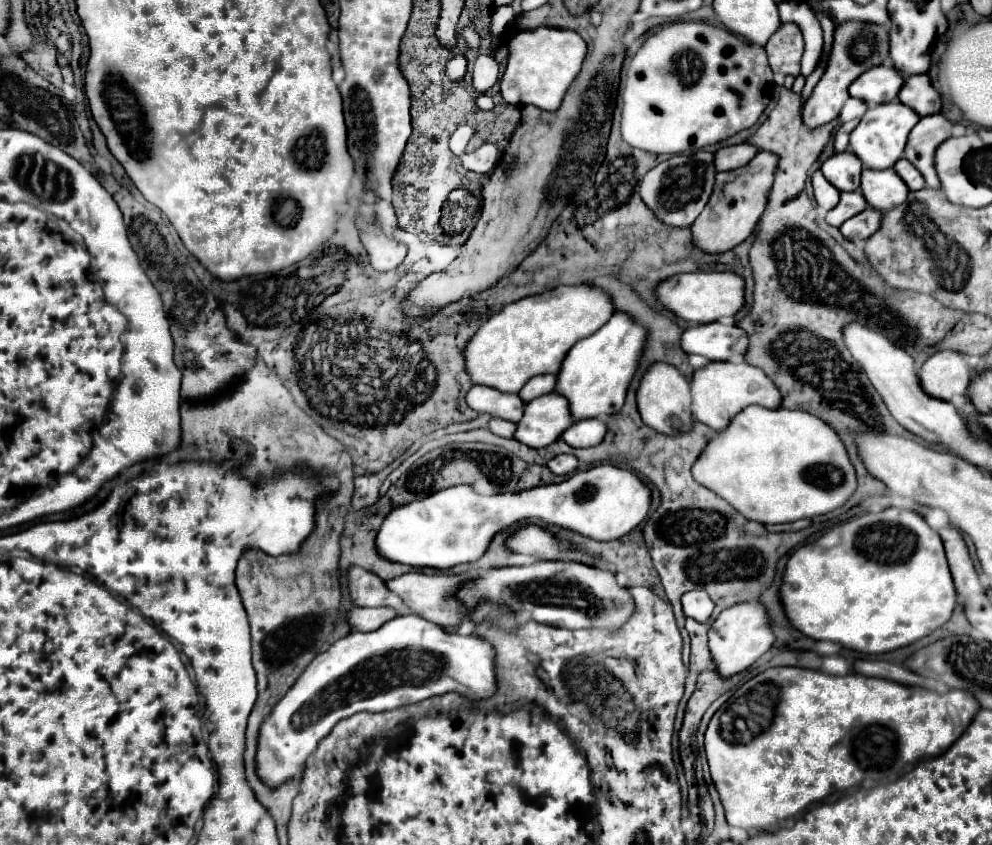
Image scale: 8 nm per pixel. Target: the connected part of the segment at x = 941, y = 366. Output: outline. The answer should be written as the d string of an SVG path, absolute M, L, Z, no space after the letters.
M939 351L931 355L919 371L925 393L951 401L953 395L965 395L971 383L973 369L959 351Z

